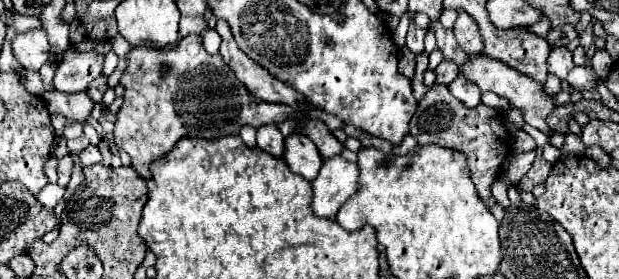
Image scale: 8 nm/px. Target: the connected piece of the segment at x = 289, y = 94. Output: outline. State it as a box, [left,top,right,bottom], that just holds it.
[215,20,305,106]

